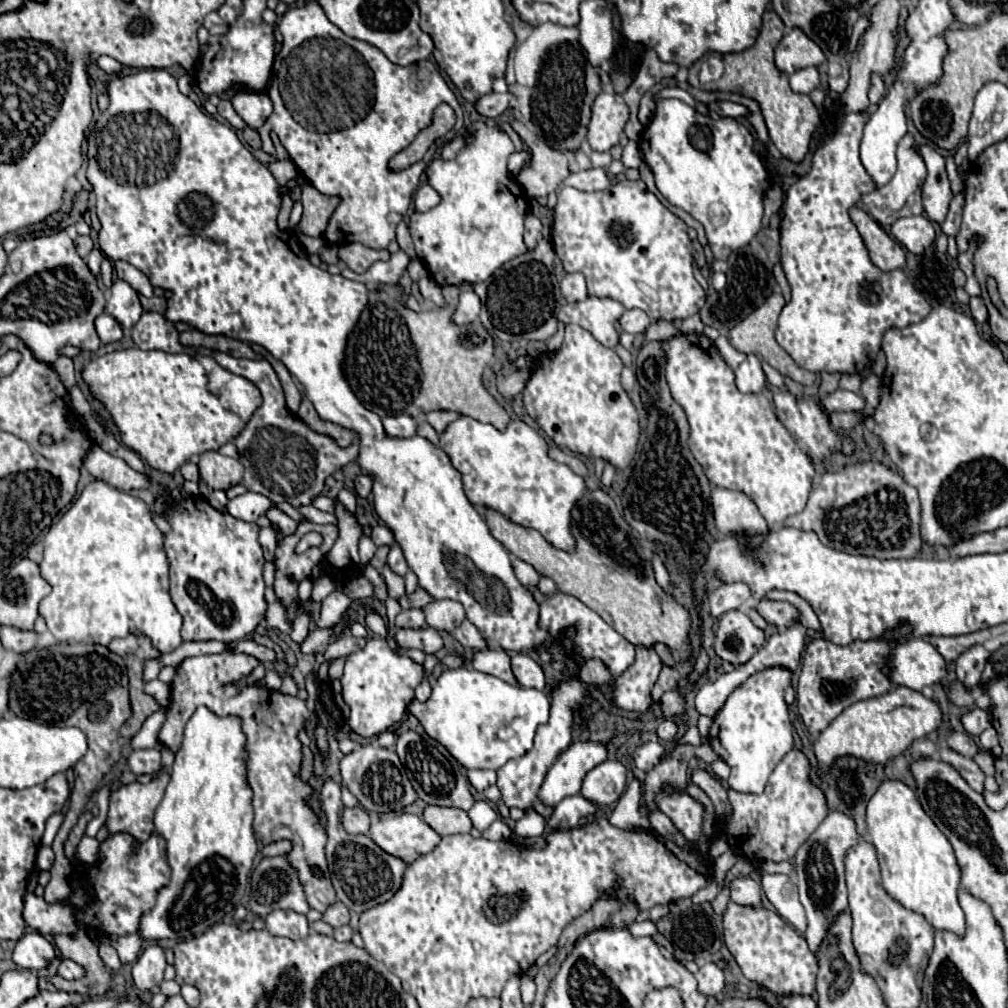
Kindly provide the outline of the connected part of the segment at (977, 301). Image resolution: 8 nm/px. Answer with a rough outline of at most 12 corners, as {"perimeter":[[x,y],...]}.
{"perimeter":[[971,297],[969,308],[977,323],[988,320],[988,311],[980,297]]}

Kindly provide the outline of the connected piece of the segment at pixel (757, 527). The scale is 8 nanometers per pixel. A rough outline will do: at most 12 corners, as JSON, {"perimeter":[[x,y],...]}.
{"perimeter":[[714,486],[710,498],[722,534],[744,530],[752,546],[768,530],[746,494]]}

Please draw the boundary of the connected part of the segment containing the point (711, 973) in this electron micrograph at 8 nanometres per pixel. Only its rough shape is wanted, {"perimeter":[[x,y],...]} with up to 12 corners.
{"perimeter":[[706,962],[696,972],[698,990],[716,996],[726,986],[724,970]]}

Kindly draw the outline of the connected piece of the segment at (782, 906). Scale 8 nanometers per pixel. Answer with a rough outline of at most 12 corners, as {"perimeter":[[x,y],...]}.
{"perimeter":[[764,874],[762,888],[776,912],[803,935],[806,916],[796,882]]}

